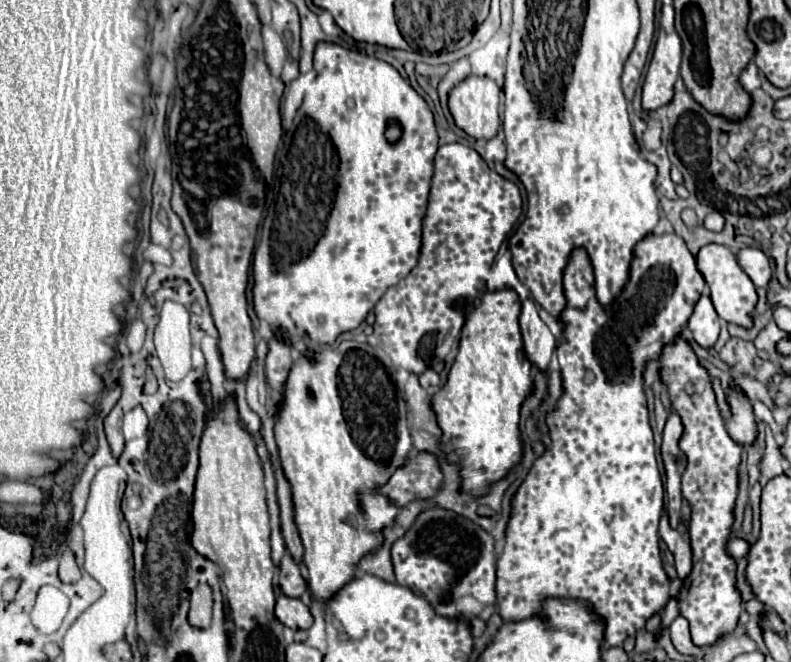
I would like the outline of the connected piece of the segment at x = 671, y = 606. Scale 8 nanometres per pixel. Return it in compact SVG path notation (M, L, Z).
M670 598L664 612L662 612L662 624L670 624L676 616L678 616L678 600L677 598Z

